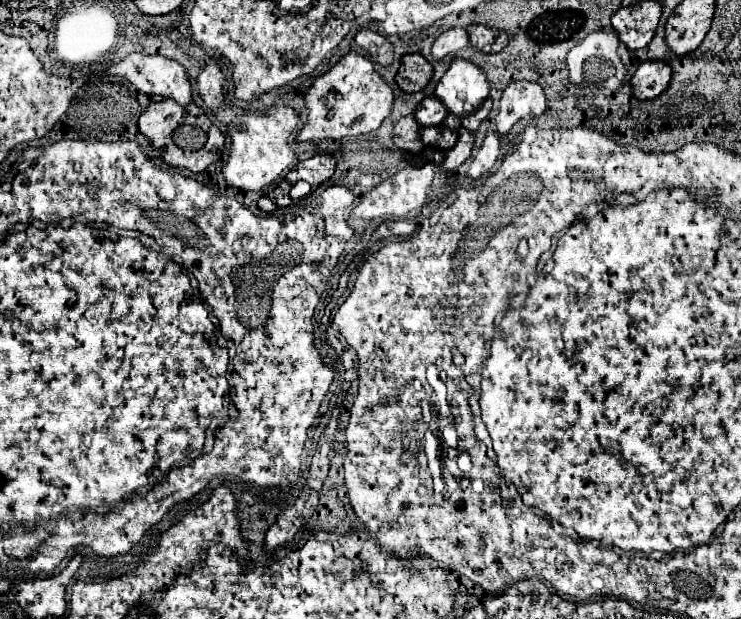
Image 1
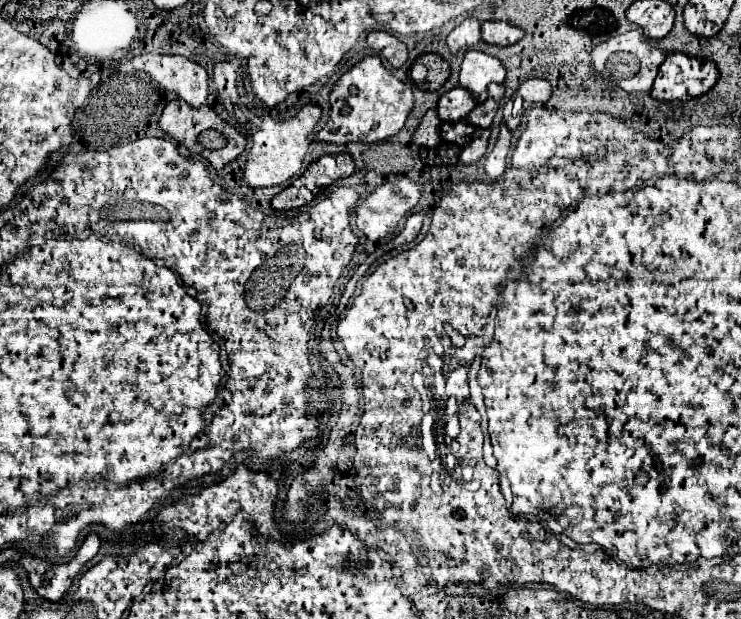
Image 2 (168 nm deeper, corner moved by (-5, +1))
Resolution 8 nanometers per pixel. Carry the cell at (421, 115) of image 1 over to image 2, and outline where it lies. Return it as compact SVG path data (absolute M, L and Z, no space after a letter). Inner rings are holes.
M456 86L454 90L446 92L440 102L438 102L438 116L440 120L444 122L458 122L462 118L466 118L474 108L476 108L476 100L474 96L462 88L462 86Z

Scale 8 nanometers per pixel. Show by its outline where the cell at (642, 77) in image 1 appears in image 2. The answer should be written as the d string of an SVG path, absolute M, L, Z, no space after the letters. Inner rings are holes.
M674 52L658 68L650 96L656 100L692 100L712 90L718 78L712 60Z

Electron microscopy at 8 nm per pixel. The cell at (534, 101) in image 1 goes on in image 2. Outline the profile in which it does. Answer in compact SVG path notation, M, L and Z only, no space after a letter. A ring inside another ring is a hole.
M528 80L524 82L503 107L503 118L510 130L514 130L521 122L522 112L535 105L548 102L552 94L552 86L548 80Z

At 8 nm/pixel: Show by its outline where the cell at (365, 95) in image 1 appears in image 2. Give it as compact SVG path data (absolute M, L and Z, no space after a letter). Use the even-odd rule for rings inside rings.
M366 56L350 72L346 72L334 86L330 94L330 118L326 128L316 134L316 140L348 144L348 142L382 142L398 134L404 128L404 122L414 108L412 90L392 76L380 62L378 56Z

